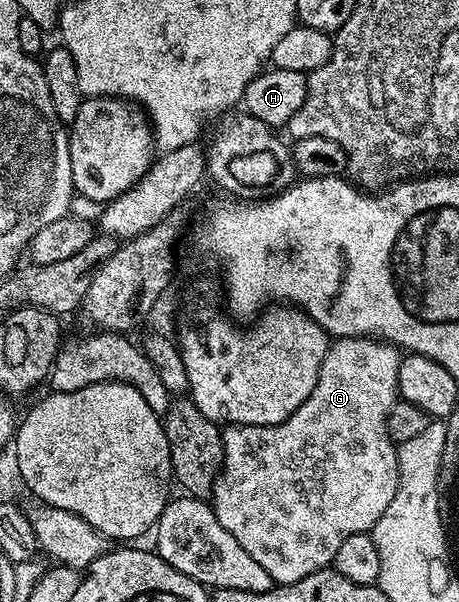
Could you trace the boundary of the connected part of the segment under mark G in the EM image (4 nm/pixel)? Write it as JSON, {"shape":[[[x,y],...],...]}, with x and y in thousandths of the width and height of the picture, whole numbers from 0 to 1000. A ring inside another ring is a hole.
{"shape":[[[806,558],[730,561],[715,573],[712,590],[699,605],[691,645],[682,645],[673,664],[664,664],[664,671],[656,671],[656,678],[647,678],[647,684],[638,684],[630,698],[621,698],[610,708],[495,708],[484,716],[486,772],[464,816],[468,855],[473,864],[481,864],[484,874],[514,894],[516,904],[525,904],[525,910],[534,910],[534,917],[542,917],[542,924],[551,924],[551,930],[560,930],[560,937],[569,937],[569,944],[586,950],[593,968],[627,973],[682,950],[715,945],[730,932],[734,910],[743,910],[743,904],[752,904],[760,890],[815,882],[821,864],[830,864],[841,855],[847,831],[856,831],[871,819],[867,816],[874,812],[869,751],[865,736],[843,714],[843,693],[850,681],[871,664],[865,638],[871,600],[871,576],[841,565]]]}

